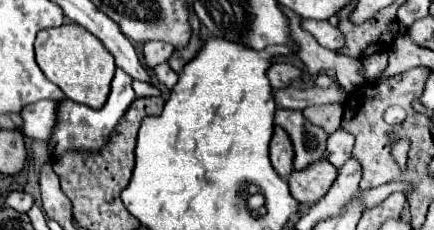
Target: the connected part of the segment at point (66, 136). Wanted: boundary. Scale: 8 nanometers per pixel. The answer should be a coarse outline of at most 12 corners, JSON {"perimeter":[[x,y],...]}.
{"perimeter":[[117,69],[101,109],[59,105],[47,143],[55,159],[71,147],[101,149],[135,101],[133,77]]}

